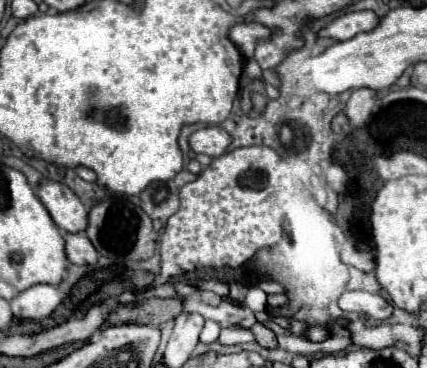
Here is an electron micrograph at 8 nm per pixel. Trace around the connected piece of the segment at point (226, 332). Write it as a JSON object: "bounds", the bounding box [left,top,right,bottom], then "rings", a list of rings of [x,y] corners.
{"bounds":[219,328,253,344],"rings":[[[223,328],[221,330],[221,336],[219,336],[219,342],[221,344],[245,344],[245,342],[251,342],[253,340],[253,334],[251,330],[235,330],[235,328]]]}

